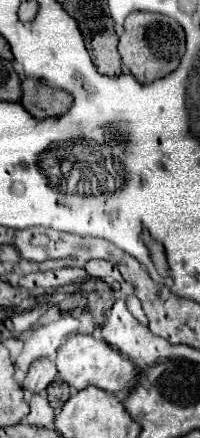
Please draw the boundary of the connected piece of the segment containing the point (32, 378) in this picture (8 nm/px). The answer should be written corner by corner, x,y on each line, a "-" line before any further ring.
36,359
30,365
30,371
26,375
24,381
24,389
28,389
30,393
42,393
56,377
56,367
50,359

